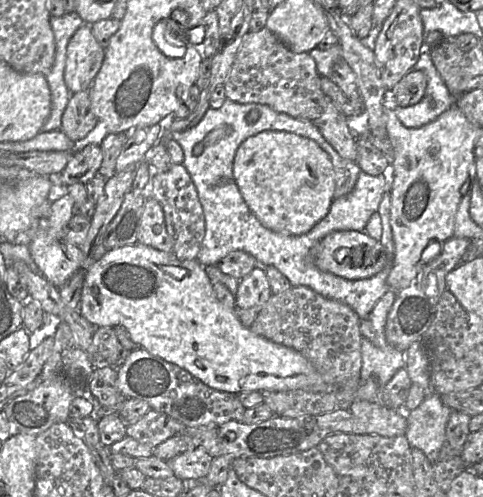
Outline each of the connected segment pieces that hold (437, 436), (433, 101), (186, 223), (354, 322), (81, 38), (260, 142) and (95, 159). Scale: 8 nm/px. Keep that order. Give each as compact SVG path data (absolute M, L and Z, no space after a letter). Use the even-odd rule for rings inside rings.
M433 391L408 415L406 437L411 448L420 449L431 463L438 461L446 440L446 425L451 411L440 395Z
M427 49L422 50L412 69L422 71L426 76L427 87L423 99L413 106L397 106L395 109L397 118L407 128L419 128L434 121L449 109L456 99L435 68L429 52Z
M173 164L165 172L153 172L147 197L157 200L164 213L165 225L173 241L173 254L178 260L195 260L205 236L204 211L195 185L183 164Z
M291 286L287 291L270 297L250 327L251 331L302 354L329 385L329 390L326 392L310 392L301 389L262 392L264 404L269 406L275 416L295 418L327 414L348 408L353 404L360 385L362 366L361 343L363 337L360 332L360 323L360 317L349 305L325 298L305 286Z
M82 25L71 37L66 50L64 81L69 92L88 90L105 54L92 34L90 25Z
M263 131L237 149L233 164L238 189L259 222L288 235L310 231L329 212L334 200L335 171L329 155L314 141L284 131Z
M87 145L74 151L71 159L61 172L61 181L65 186L75 183L86 184L99 173L103 154L99 145Z

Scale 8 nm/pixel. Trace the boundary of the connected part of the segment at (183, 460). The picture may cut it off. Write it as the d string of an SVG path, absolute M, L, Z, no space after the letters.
M197 448L181 453L167 463L175 477L183 481L195 481L207 475L213 459L205 450Z

